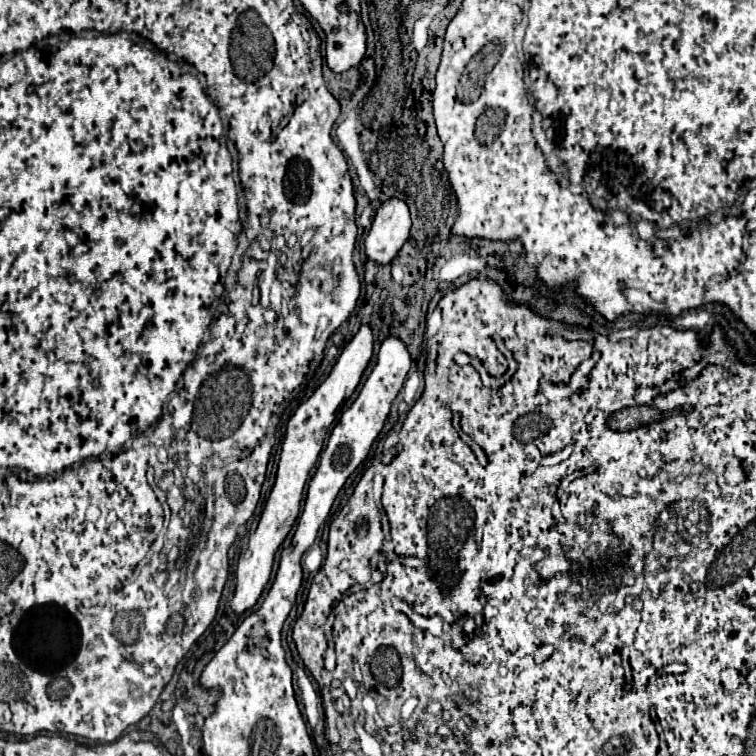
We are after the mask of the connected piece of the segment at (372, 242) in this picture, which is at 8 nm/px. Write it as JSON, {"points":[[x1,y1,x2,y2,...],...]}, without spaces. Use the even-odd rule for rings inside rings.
{"points":[[396,197,384,201,378,207,372,229,364,239,366,255,380,265,390,263,398,255,400,247,406,243,408,231,410,231,408,205]]}

